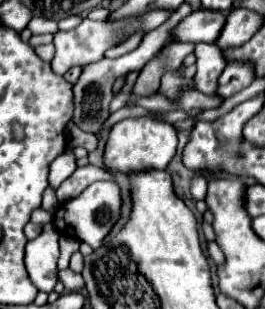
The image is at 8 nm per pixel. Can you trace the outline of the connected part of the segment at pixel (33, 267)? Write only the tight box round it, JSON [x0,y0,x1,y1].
[26,223,58,293]

